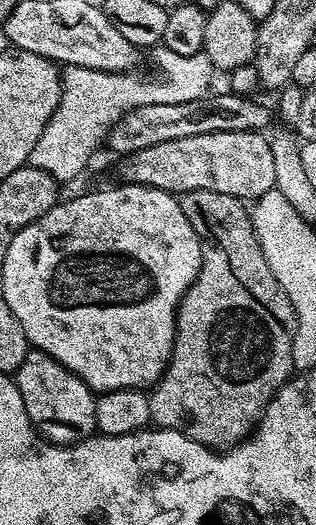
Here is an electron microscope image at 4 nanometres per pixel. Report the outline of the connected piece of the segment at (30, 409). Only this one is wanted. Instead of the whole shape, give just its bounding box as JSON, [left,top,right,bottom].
[16,350,96,444]

